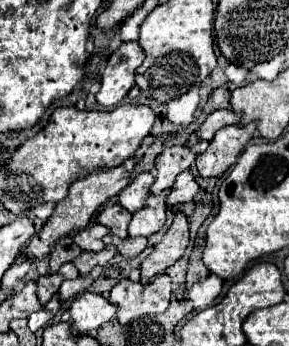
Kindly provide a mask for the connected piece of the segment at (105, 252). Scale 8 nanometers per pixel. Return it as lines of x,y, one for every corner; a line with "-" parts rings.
106,245
100,253
90,253
90,251
82,251
82,255
78,255
72,263
78,267
78,271
80,271
80,275
84,277
84,275
88,275
90,271
92,271
92,267
96,267
96,265
108,265
108,261
112,259
116,255
116,249
114,247
110,247
110,245

